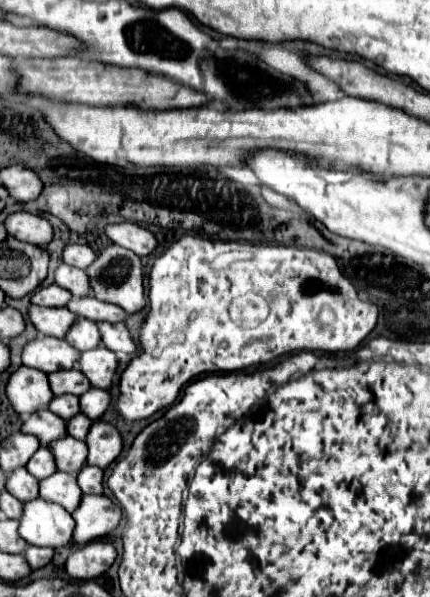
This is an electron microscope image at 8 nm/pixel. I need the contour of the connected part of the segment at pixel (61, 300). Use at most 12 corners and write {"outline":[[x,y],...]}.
{"outline":[[59,285],[31,295],[33,305],[65,307],[71,293]]}

